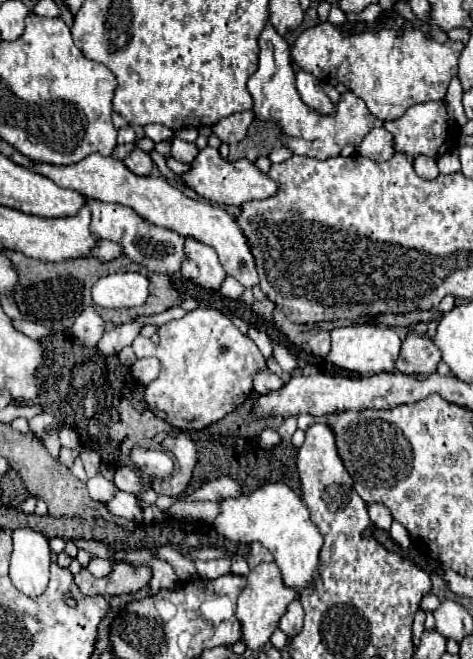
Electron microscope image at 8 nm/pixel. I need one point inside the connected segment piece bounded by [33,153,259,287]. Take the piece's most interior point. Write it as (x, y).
(106, 179)

